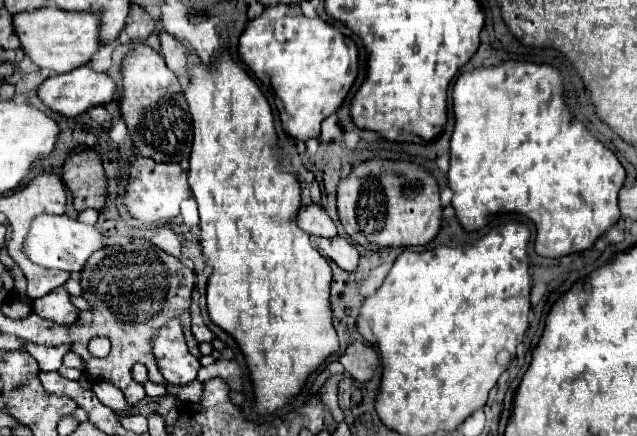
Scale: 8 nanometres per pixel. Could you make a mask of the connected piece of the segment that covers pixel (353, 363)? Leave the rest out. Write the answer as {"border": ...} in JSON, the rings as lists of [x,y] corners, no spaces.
{"border":[[[351,342],[345,350],[343,356],[339,356],[339,362],[345,366],[345,370],[357,380],[357,382],[367,382],[377,364],[377,352],[373,348],[369,348],[367,344],[359,344],[359,342]]]}

